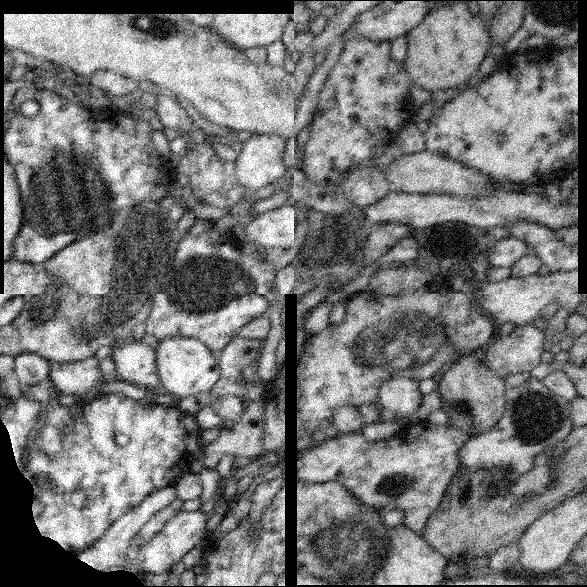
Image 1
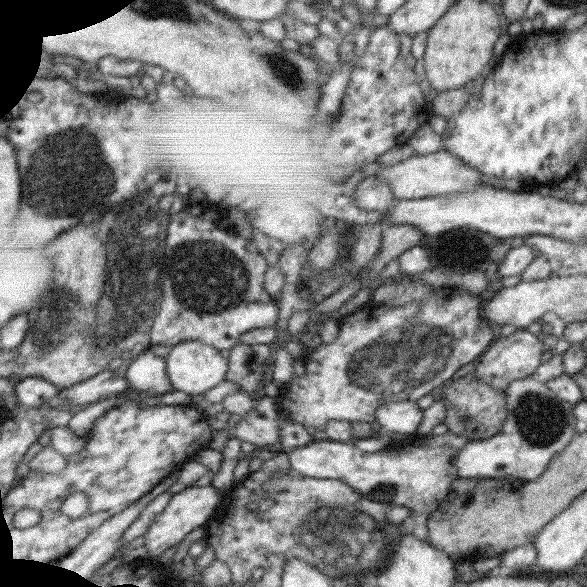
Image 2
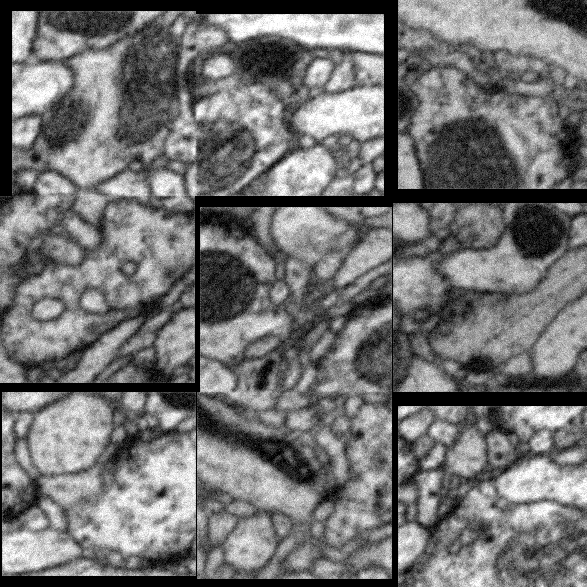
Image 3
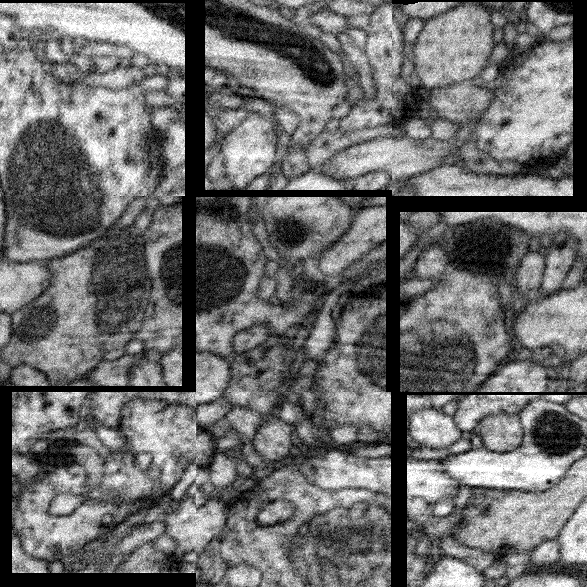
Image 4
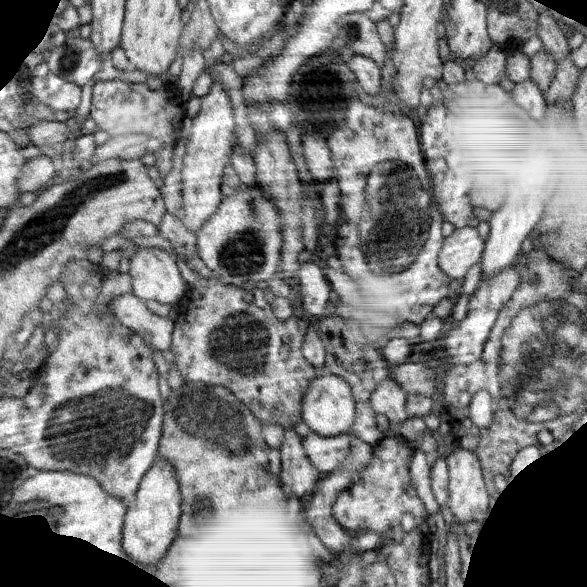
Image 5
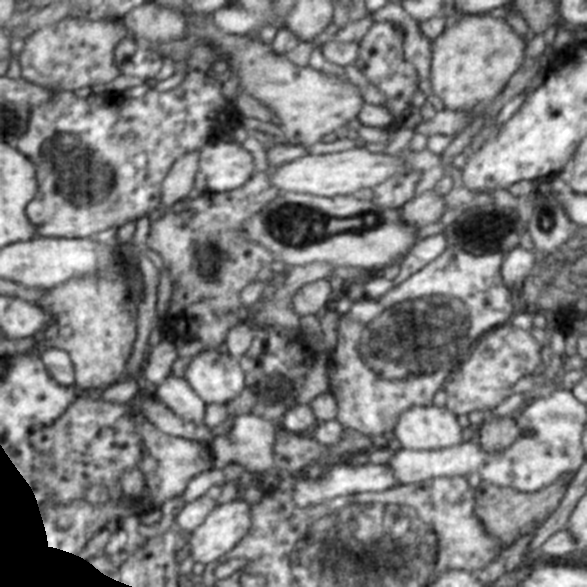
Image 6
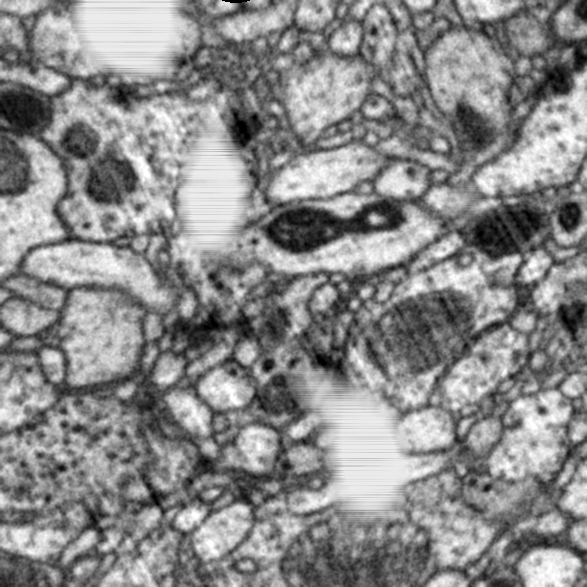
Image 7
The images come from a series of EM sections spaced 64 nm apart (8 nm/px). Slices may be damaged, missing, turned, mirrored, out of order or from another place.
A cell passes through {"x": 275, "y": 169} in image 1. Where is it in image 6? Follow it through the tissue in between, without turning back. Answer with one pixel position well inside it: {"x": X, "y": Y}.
{"x": 227, "y": 163}

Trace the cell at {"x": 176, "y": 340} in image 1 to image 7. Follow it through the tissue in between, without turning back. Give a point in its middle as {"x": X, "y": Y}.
{"x": 228, "y": 386}

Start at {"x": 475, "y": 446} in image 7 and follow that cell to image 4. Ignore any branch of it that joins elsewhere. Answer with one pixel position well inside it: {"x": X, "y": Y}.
{"x": 500, "y": 433}

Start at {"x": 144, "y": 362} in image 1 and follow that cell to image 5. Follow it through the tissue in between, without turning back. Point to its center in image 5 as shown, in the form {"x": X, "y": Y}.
{"x": 323, "y": 454}

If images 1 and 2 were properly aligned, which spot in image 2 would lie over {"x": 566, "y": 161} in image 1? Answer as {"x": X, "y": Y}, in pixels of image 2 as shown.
{"x": 569, "y": 157}

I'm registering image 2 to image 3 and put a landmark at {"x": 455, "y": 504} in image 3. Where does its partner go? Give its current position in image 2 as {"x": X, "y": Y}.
{"x": 254, "y": 468}

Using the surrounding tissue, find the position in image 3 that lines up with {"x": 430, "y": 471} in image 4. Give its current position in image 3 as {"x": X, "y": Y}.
{"x": 408, "y": 273}

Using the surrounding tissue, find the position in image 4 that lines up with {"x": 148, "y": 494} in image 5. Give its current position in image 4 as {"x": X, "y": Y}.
{"x": 26, "y": 272}

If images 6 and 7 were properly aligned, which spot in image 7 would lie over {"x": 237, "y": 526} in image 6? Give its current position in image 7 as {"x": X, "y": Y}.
{"x": 232, "y": 528}

